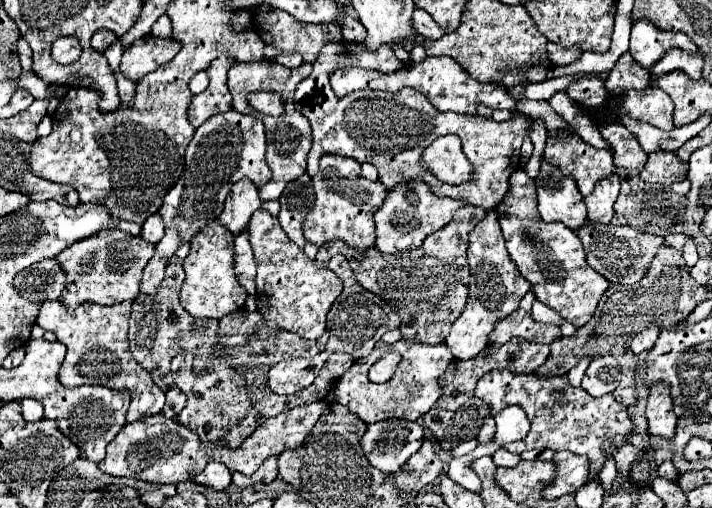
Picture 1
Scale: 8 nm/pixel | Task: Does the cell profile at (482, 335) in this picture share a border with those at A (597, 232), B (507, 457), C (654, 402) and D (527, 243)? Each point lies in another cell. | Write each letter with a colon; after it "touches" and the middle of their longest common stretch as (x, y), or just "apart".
A: apart
B: apart
C: apart
D: touches (509, 253)

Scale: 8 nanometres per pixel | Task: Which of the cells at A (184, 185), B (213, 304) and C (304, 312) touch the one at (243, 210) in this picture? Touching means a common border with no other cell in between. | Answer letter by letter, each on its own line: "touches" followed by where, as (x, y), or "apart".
A: touches (230, 189)
B: touches (226, 227)
C: touches (251, 216)

